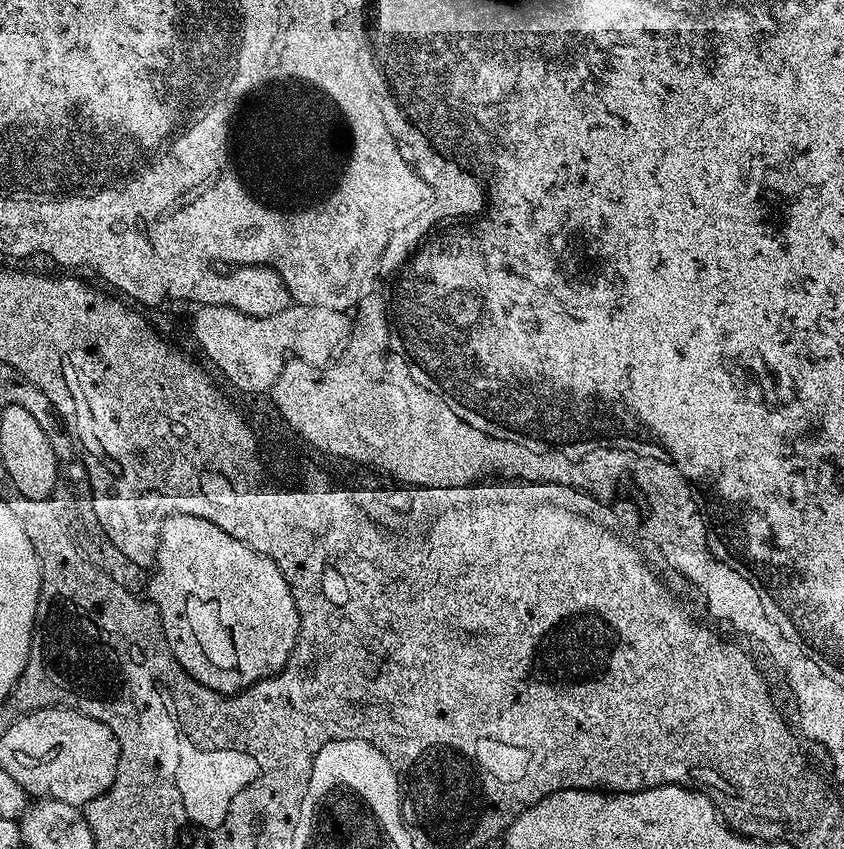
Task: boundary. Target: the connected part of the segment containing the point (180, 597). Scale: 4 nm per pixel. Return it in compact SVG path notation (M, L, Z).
M174 515L164 519L164 525L160 531L160 545L156 551L156 562L148 578L146 596L158 610L166 634L166 642L170 646L174 658L182 666L182 670L186 670L186 674L190 674L190 678L202 682L202 686L215 692L225 694L240 692L252 684L257 684L259 680L265 680L276 675L288 665L288 659L294 650L296 639L300 636L300 611L296 608L296 603L292 597L292 587L286 582L282 570L278 570L278 566L273 560L258 554L250 546L238 542L238 538L230 538L230 534L226 534L226 530L214 526L214 522L210 522L206 518Z

